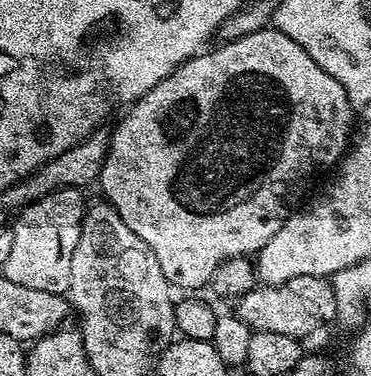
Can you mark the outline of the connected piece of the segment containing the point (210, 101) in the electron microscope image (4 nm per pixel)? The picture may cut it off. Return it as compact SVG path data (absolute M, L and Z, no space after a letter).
M266 28L259 32L251 32L251 36L236 38L231 42L224 41L220 45L215 47L214 50L209 48L195 55L194 58L188 58L176 72L164 78L159 84L155 84L155 88L151 88L151 92L147 92L139 101L132 103L128 107L129 115L109 134L109 151L105 157L99 179L99 187L101 186L102 192L105 193L102 194L104 201L113 206L115 212L119 212L119 216L123 216L123 224L127 224L127 228L131 228L131 232L135 232L135 236L139 236L139 240L143 240L143 244L147 244L147 248L151 248L151 252L155 252L155 260L159 260L159 268L163 268L163 276L169 281L170 287L178 288L177 286L182 286L185 292L200 291L197 290L200 286L208 287L213 281L213 273L219 268L219 264L223 264L232 258L256 255L258 250L263 249L267 244L267 240L271 240L271 236L275 236L275 232L279 232L279 228L283 228L286 220L302 205L301 197L308 192L313 177L320 170L325 170L328 166L330 168L336 167L340 163L347 149L347 143L351 138L351 127L355 122L355 110L350 103L349 97L343 92L343 84L339 84L339 80L335 80L335 76L327 76L327 72L323 72L323 68L319 68L319 64L315 64L315 60L311 60L311 56L307 56L307 52L303 52L303 48L299 48L299 44L295 44L295 40L291 40L291 36L279 32L276 28Z

